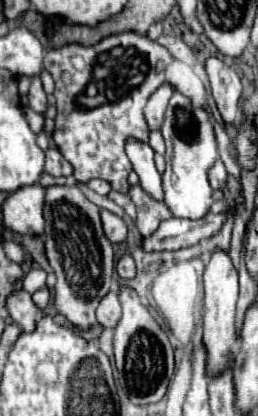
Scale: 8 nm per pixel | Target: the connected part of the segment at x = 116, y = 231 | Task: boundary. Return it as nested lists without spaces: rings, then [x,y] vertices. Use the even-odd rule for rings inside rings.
[[[102,211],[100,215],[102,215],[104,233],[110,239],[110,243],[122,243],[122,241],[126,241],[126,223],[118,215],[114,215],[110,211]]]

